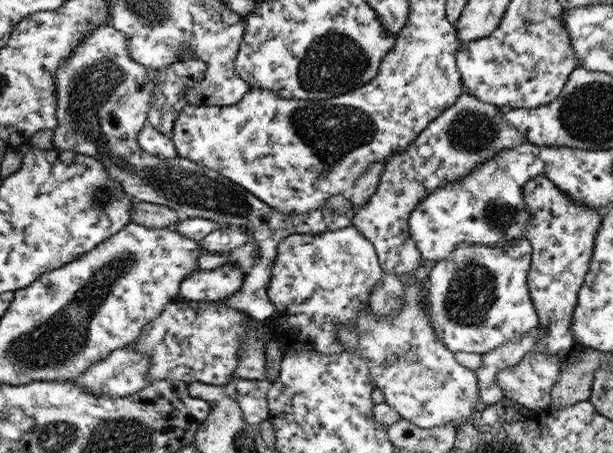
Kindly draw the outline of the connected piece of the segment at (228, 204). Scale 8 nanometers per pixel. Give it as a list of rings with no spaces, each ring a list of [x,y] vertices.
[[[111,24],[100,26],[76,48],[74,54],[64,62],[64,66],[56,70],[56,95],[59,100],[59,104],[56,106],[56,117],[58,117],[59,123],[56,128],[52,129],[53,148],[84,153],[96,157],[96,160],[103,161],[107,165],[107,172],[111,174],[111,178],[123,184],[124,191],[131,196],[134,203],[151,202],[168,206],[178,211],[181,220],[203,218],[218,223],[224,222],[228,225],[246,227],[248,236],[260,245],[261,255],[260,260],[252,268],[242,270],[247,278],[238,294],[231,296],[230,299],[220,300],[220,302],[192,301],[181,295],[176,295],[174,300],[180,307],[186,305],[186,307],[196,309],[200,309],[204,305],[228,305],[228,307],[248,314],[256,321],[265,323],[276,312],[276,305],[268,297],[268,284],[270,284],[270,276],[272,276],[270,268],[274,266],[274,260],[278,254],[278,244],[291,234],[318,234],[350,226],[358,208],[354,208],[349,194],[338,193],[332,195],[328,199],[328,203],[324,203],[313,211],[286,215],[276,211],[262,199],[233,181],[225,182],[225,179],[215,170],[180,156],[165,161],[160,156],[152,156],[152,153],[144,151],[139,145],[138,136],[139,132],[148,125],[152,98],[154,98],[156,86],[158,86],[158,83],[154,83],[151,77],[160,69],[148,68],[146,65],[134,61],[128,53],[128,46],[128,38],[118,29],[113,28]]]

